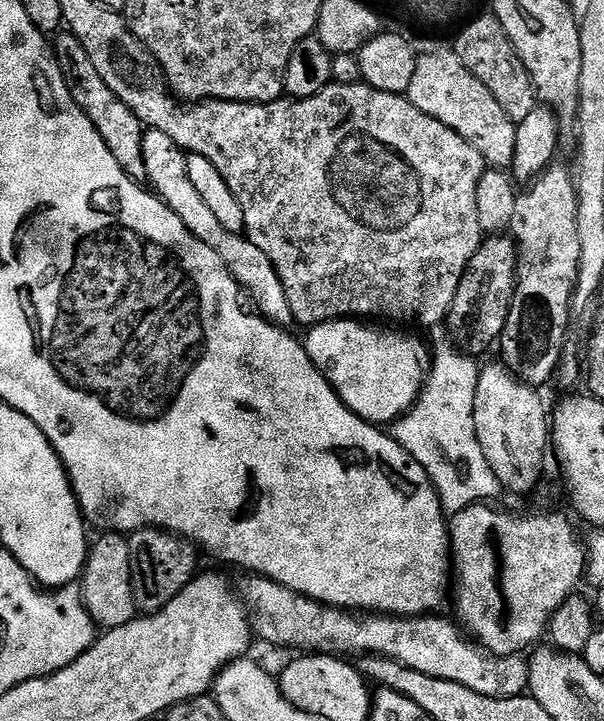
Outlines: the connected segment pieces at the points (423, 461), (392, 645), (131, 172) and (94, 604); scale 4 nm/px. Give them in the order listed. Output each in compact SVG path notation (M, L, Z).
M444 356L431 365L420 397L411 412L391 425L390 434L426 470L445 513L455 514L472 504L491 501L492 488L500 488L490 462L478 446L474 430L474 394L478 390L481 365L471 356Z
M244 574L240 580L240 588L238 586L238 596L242 601L248 619L252 625L253 633L257 637L260 636L268 644L273 644L276 648L300 648L296 650L303 650L308 654L348 654L344 652L356 652L357 657L362 656L385 656L394 662L400 662L404 668L410 670L418 670L418 674L430 674L430 678L442 678L446 682L458 682L458 686L466 686L466 690L474 690L477 694L486 694L486 698L514 698L515 696L522 696L528 692L528 661L523 655L517 654L515 656L494 656L491 652L485 652L480 647L479 643L473 642L451 619L443 620L440 614L425 614L422 616L385 616L383 614L357 614L352 610L345 610L342 608L331 608L329 604L319 604L317 600L312 600L308 596L298 594L294 590L290 590L286 586L282 586L278 582L269 580L267 576L259 574Z
M64 30L55 37L54 51L58 66L62 70L62 78L74 102L80 107L82 114L90 118L94 130L98 130L102 142L106 144L106 150L114 156L114 162L118 162L118 166L131 180L147 181L146 164L142 162L142 138L146 131L145 125L140 123L134 110L130 110L130 106L126 106L126 102L122 102L122 98L118 98L118 94L114 94L114 90L106 86L106 82L102 82L98 70L94 70L94 62L90 62L90 54L82 50L82 42L78 42L78 38L72 32Z
M105 531L100 537L95 537L94 543L88 550L88 561L84 564L82 579L78 587L84 602L84 609L90 618L101 629L126 626L135 620L138 613L134 602L134 560L132 564L132 548L125 537L119 532Z

